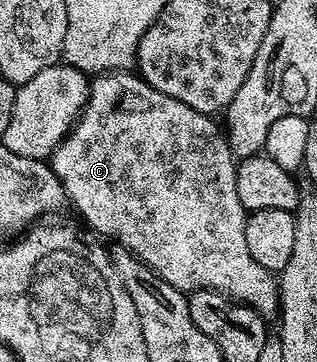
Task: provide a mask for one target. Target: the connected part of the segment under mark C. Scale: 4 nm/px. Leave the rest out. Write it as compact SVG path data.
M108 71L99 73L90 80L87 93L87 104L79 112L79 120L71 127L67 134L55 146L49 156L51 171L57 175L57 181L67 194L68 204L83 214L82 222L96 236L104 240L112 239L124 251L130 251L139 262L144 263L151 271L161 276L166 283L173 285L178 291L190 293L193 291L217 291L237 303L251 307L265 321L271 321L278 316L281 308L279 305L279 284L276 276L266 271L253 257L249 257L249 245L245 245L245 225L248 212L237 201L237 183L235 181L236 156L232 155L231 147L227 144L227 137L222 126L215 124L216 120L205 113L197 113L197 109L189 109L189 105L181 105L181 101L173 101L173 97L165 97L165 93L157 93L138 74L126 71Z

